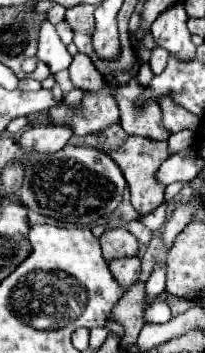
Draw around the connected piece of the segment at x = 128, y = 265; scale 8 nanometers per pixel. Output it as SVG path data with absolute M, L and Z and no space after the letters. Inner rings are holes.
M137 256L115 258L109 262L109 268L111 268L113 276L119 280L119 284L123 284L123 288L127 290L131 284L137 282L139 272L141 272L141 262Z

